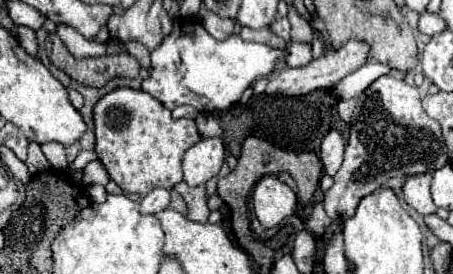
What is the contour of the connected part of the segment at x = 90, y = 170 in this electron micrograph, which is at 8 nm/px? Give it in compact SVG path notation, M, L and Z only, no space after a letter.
M93 160L93 162L89 162L89 164L85 166L81 184L85 184L85 186L93 186L93 184L105 186L107 182L109 182L109 174L107 174L107 170L103 168L103 164L101 164L99 160Z

